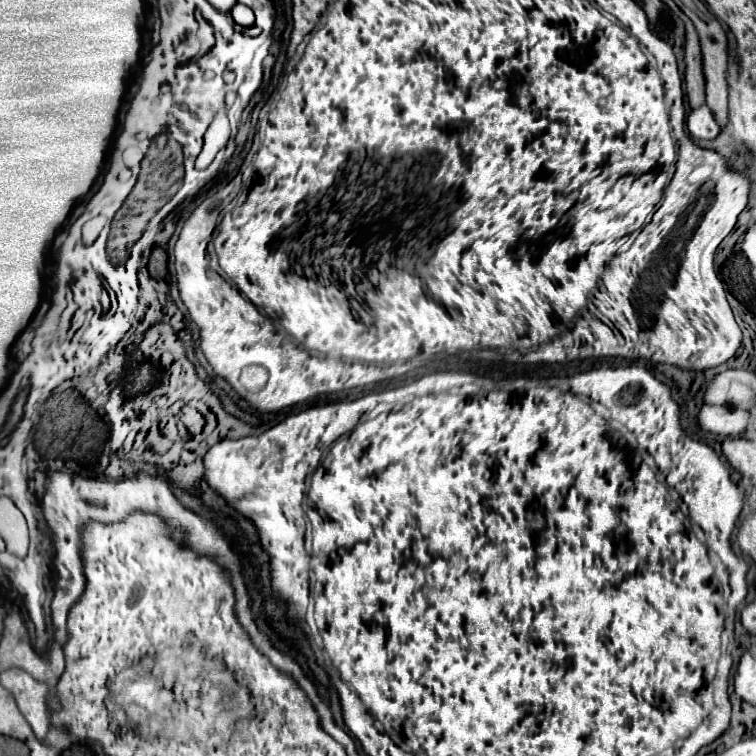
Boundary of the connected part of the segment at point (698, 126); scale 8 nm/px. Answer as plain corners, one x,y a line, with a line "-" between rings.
707,106
697,108
689,114
687,118
687,128
689,134
693,138
701,138
701,140
713,140
717,136
717,122
711,114
711,110

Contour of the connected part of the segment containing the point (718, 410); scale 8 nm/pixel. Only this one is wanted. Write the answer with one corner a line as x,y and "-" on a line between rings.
703,406
699,412
701,428
723,434
723,436
737,436
747,430
751,422
751,414
741,408
727,408
727,406

